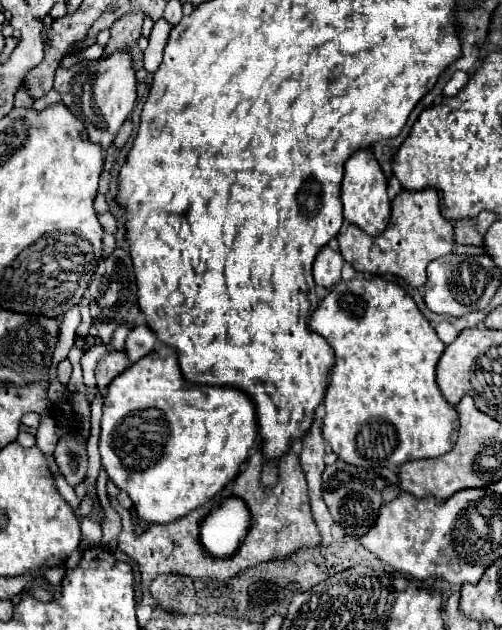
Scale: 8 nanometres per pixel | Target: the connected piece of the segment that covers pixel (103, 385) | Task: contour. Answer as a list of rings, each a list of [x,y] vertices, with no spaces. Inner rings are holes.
[[[110,352],[108,356],[104,356],[96,366],[96,386],[100,388],[100,392],[106,392],[108,384],[130,366],[130,360],[124,352]]]

